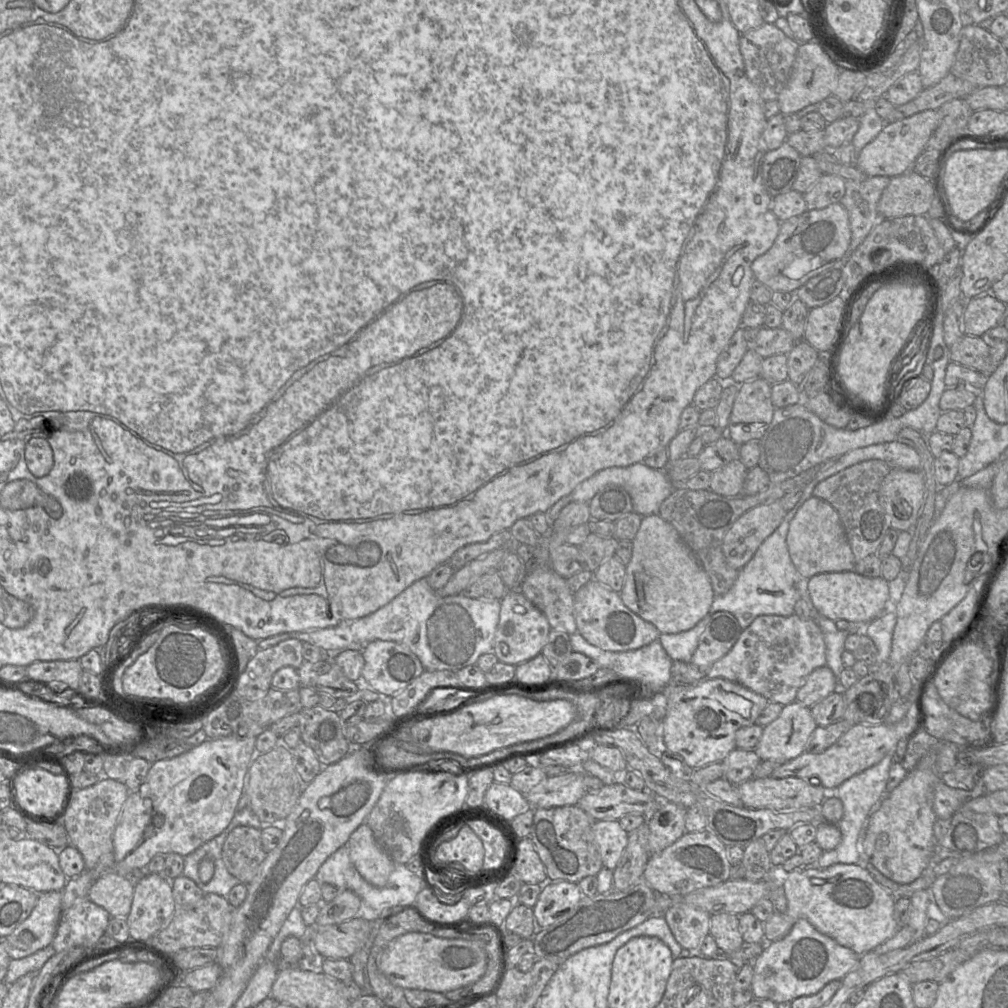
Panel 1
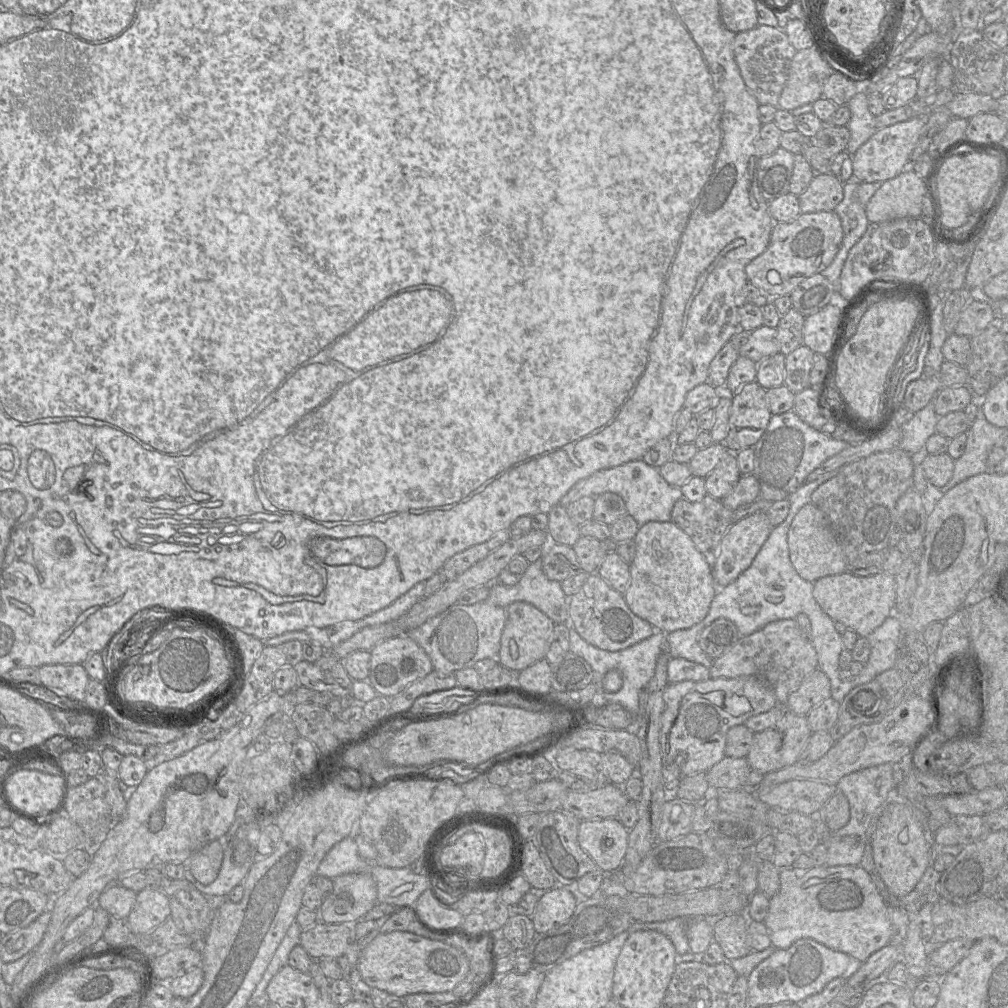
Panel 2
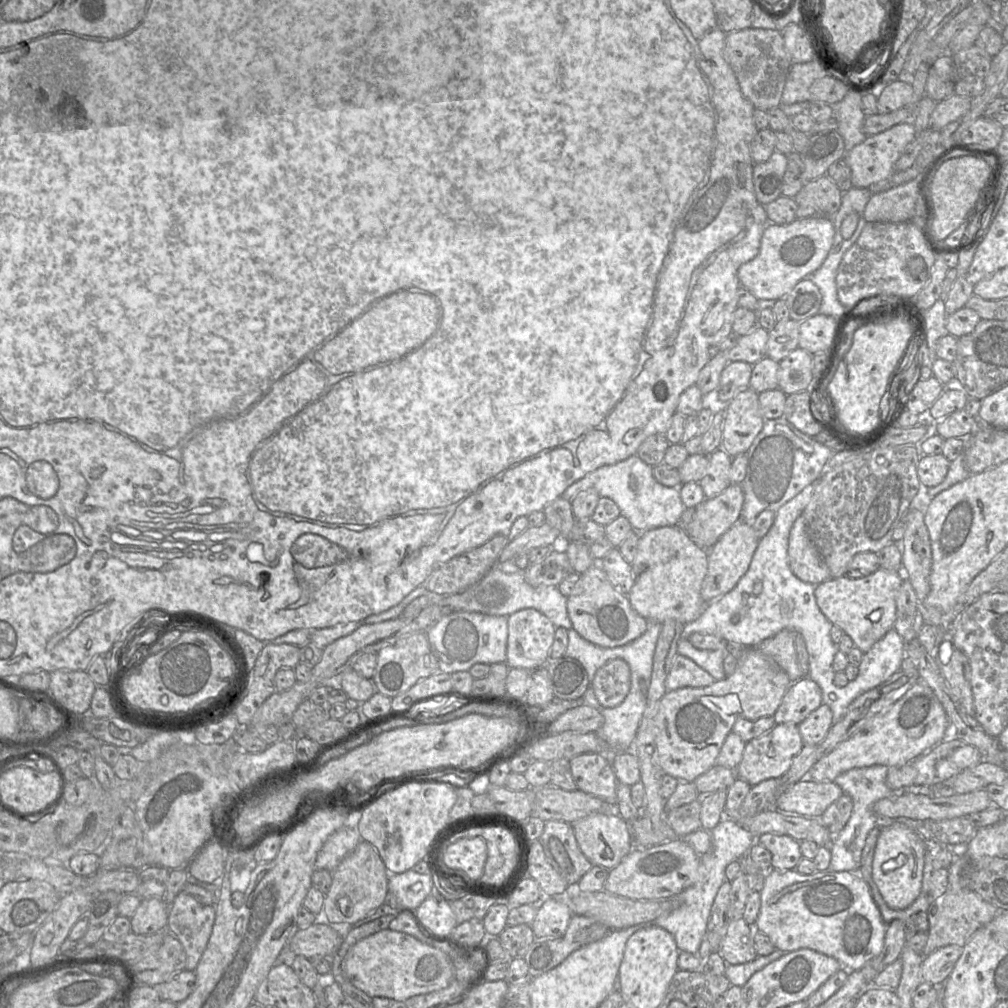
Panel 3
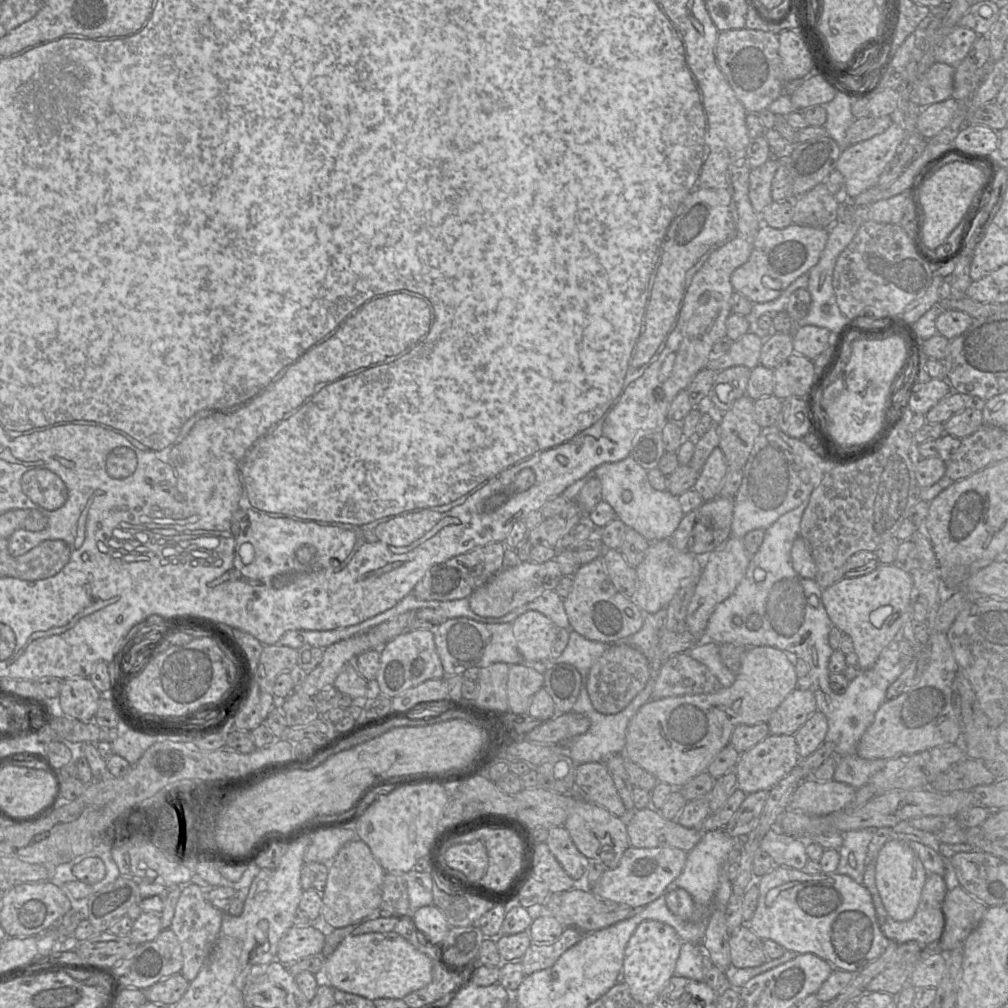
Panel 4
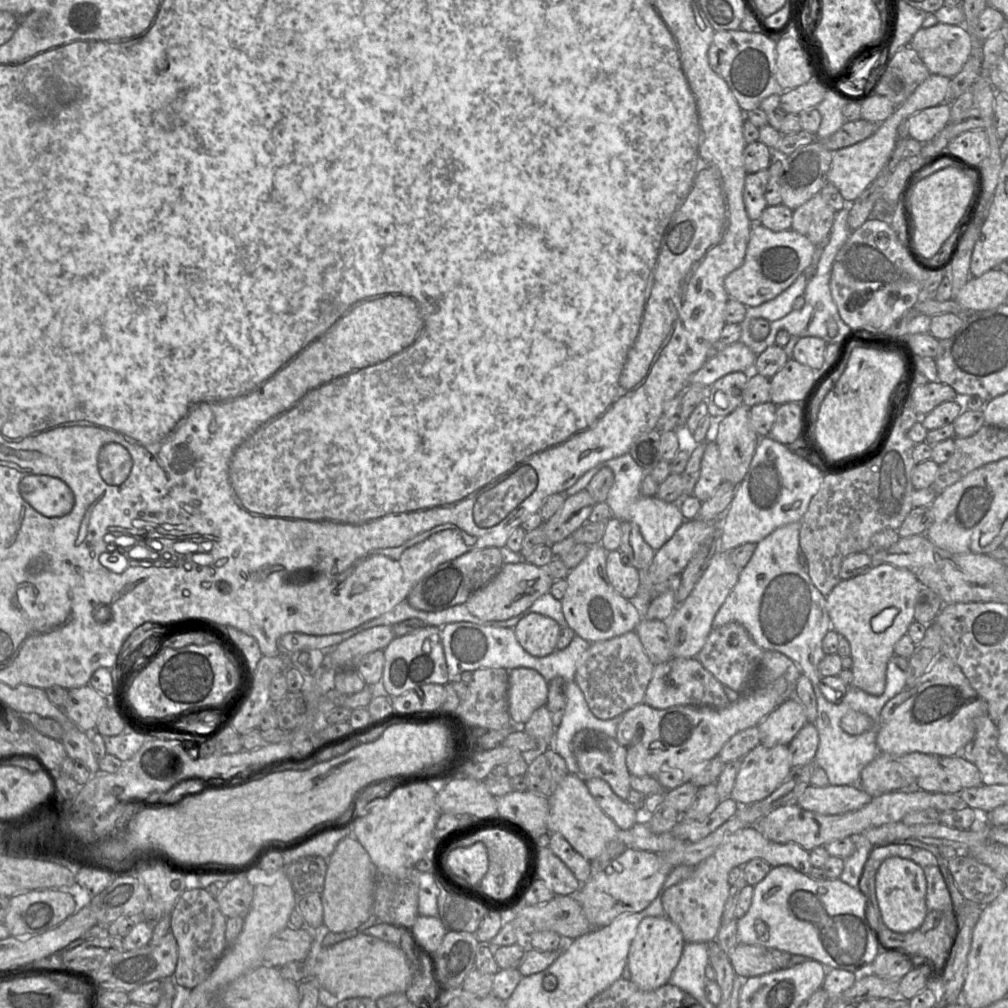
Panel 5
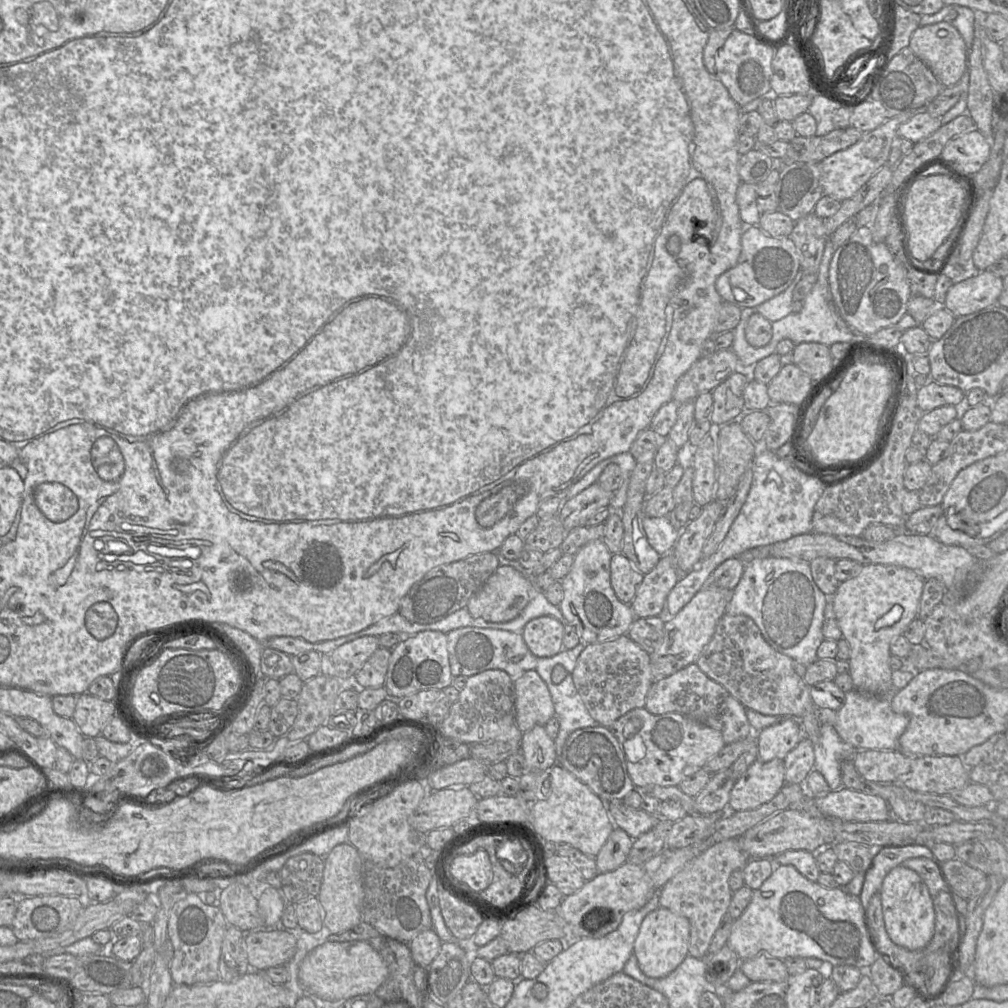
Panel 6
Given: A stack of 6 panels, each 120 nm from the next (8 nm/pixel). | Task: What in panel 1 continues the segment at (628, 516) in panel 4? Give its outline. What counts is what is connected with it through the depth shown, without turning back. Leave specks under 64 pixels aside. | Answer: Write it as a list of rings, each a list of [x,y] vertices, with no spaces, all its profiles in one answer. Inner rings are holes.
[[[643,462],[634,463],[627,467],[610,467],[603,469],[584,480],[567,496],[559,499],[547,511],[549,521],[553,521],[559,512],[573,502],[589,503],[595,494],[607,485],[617,485],[624,488],[631,497],[633,511],[642,517],[658,514],[662,502],[674,491],[674,486],[664,470],[648,467]]]

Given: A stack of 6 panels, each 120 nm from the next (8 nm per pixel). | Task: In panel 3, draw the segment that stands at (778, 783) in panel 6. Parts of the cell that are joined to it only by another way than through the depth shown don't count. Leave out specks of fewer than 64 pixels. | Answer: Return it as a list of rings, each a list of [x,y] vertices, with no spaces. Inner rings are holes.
[[[776,724],[770,731],[746,743],[742,760],[736,768],[737,777],[747,781],[751,786],[769,778],[779,778],[788,771],[794,757],[803,746],[798,725]]]

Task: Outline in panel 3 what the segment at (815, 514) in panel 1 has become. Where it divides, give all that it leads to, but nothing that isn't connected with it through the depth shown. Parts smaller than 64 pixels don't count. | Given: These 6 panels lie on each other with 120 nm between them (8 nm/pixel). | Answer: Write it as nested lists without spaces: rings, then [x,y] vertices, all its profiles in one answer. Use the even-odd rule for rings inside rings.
[[[800,515],[790,531],[788,544],[789,567],[801,581],[813,585],[831,578],[831,573],[807,533],[805,519]]]

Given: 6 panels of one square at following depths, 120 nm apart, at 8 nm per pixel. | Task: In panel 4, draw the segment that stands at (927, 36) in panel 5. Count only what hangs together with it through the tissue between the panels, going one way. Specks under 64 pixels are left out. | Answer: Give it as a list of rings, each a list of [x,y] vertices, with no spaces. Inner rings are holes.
[[[956,26],[935,48],[935,62],[955,67],[967,56],[978,37],[973,30]]]

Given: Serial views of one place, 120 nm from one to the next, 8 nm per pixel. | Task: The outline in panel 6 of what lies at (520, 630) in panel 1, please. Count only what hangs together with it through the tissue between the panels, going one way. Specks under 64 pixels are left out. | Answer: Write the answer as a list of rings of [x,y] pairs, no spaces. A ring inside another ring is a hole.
[[[553,616],[530,620],[521,634],[531,653],[537,657],[552,657],[563,649],[564,626]]]

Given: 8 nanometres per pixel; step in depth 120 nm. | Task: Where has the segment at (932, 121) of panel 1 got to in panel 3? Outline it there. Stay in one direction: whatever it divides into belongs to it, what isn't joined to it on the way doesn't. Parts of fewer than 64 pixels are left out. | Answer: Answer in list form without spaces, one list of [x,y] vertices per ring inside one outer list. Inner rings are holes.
[[[899,123],[891,128],[867,136],[860,144],[845,153],[844,160],[851,169],[852,186],[869,188],[889,178],[895,171],[895,163],[905,147],[916,138],[916,129],[912,123]]]

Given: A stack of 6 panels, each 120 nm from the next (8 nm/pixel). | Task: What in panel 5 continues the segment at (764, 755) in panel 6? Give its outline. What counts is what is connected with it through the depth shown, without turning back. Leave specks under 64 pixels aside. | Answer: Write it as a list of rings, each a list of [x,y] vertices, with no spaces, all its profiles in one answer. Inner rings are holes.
[[[791,697],[757,725],[760,744],[765,747],[789,745],[807,722],[804,707],[795,697]]]

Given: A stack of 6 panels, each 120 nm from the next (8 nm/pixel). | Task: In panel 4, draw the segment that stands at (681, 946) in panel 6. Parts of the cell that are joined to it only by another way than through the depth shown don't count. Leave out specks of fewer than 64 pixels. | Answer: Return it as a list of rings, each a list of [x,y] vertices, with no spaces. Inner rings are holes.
[[[646,920],[638,925],[630,937],[625,949],[623,963],[623,977],[632,998],[642,1005],[654,1003],[667,984],[675,976],[676,962],[680,956],[682,940],[676,931],[669,925],[656,920]]]

